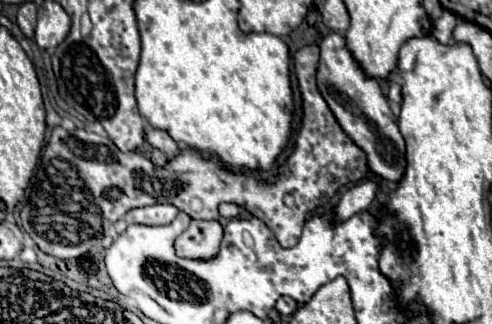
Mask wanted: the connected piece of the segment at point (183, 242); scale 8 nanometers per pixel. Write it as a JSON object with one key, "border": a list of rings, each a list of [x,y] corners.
{"border":[[[191,221],[187,231],[183,231],[175,241],[175,251],[179,257],[207,261],[217,257],[223,239],[223,227],[219,221]]]}

